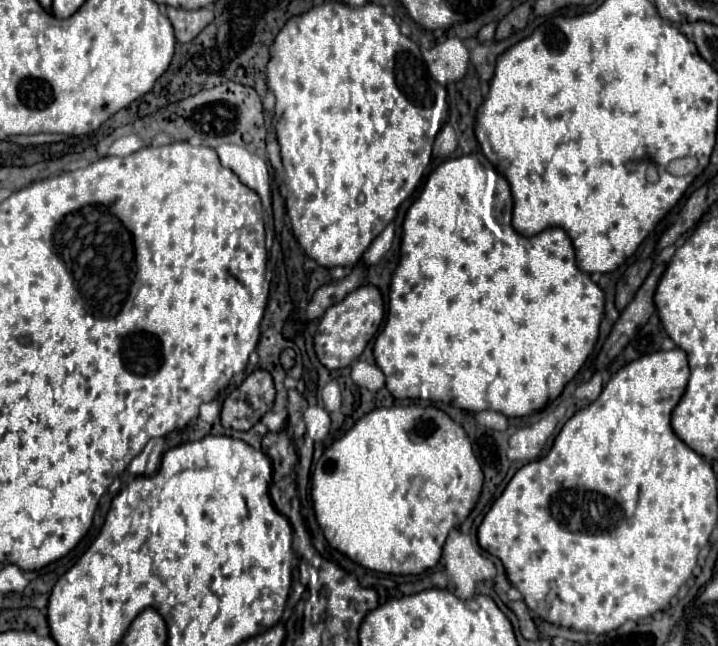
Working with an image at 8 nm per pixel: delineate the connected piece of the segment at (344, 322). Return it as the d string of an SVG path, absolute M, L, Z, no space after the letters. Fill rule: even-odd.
M362 286L350 292L342 302L330 306L318 322L318 328L314 334L314 350L318 360L328 370L350 366L350 362L356 360L364 352L366 344L378 334L382 320L384 320L384 302L378 288Z

